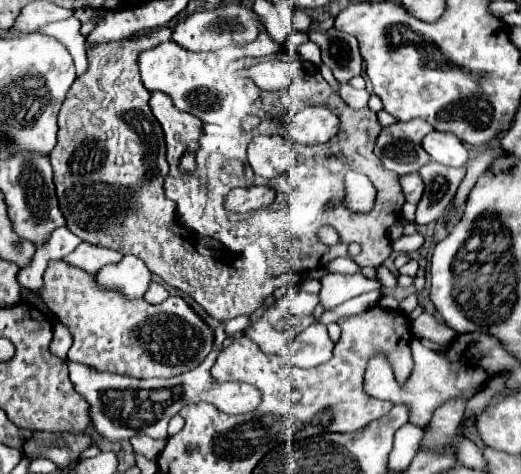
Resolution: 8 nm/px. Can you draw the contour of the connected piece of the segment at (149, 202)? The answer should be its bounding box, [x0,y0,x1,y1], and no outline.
[49,26,301,322]

